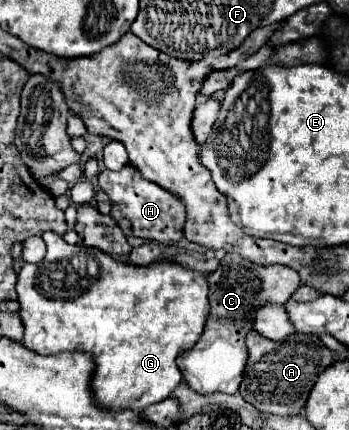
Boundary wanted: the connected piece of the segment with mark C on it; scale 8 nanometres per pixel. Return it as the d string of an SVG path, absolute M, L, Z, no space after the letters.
M235 252L225 254L219 268L207 276L209 282L209 314L205 320L205 330L199 342L177 358L177 366L183 380L199 394L225 392L235 394L243 380L243 368L247 362L245 336L251 332L249 318L263 304L275 302L285 304L291 294L301 286L299 274L283 264L255 266Z

